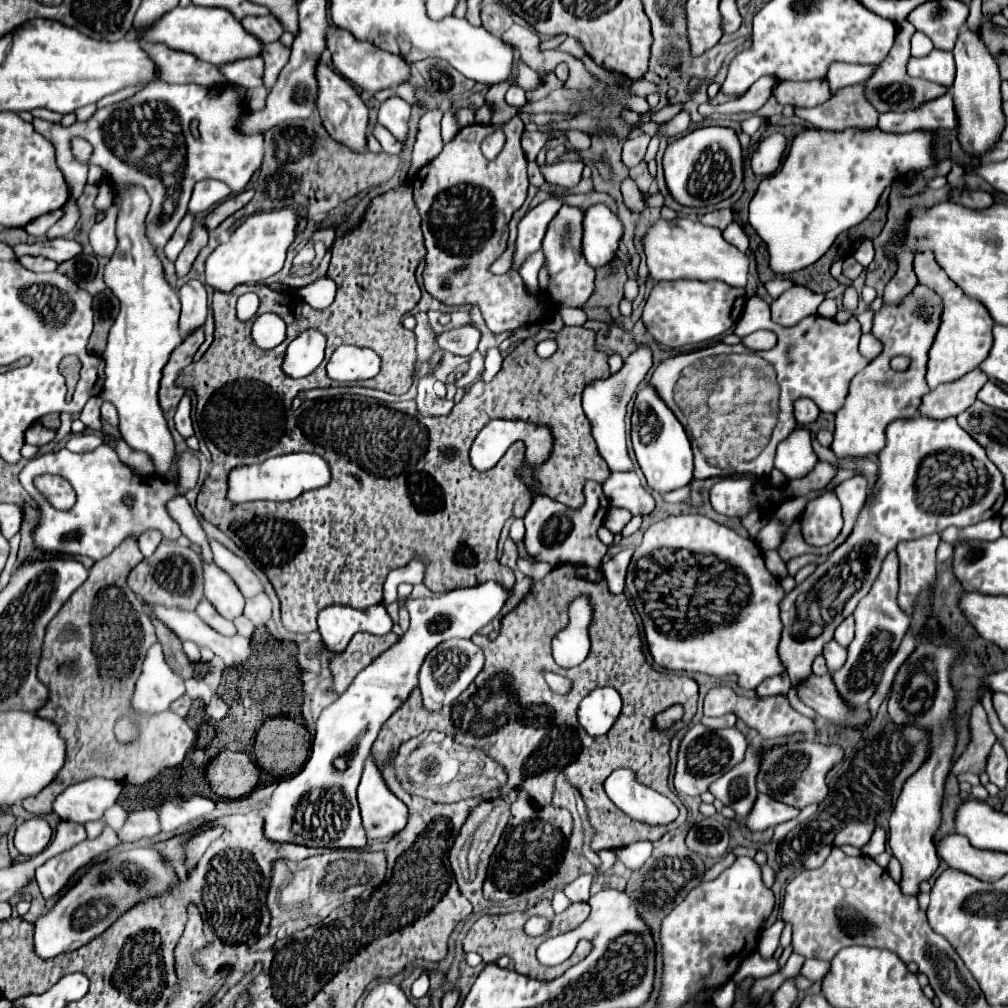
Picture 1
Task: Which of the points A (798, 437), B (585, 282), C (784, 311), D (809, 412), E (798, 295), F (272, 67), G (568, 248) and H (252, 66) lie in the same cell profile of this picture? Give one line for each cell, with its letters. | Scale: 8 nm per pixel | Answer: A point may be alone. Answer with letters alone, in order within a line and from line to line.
A
B G
C E
D
F
H

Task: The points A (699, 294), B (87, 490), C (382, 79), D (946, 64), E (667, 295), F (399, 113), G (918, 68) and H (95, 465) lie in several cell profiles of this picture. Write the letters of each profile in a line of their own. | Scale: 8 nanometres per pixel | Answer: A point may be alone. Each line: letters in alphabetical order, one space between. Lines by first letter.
A E
B H
C
D G
F

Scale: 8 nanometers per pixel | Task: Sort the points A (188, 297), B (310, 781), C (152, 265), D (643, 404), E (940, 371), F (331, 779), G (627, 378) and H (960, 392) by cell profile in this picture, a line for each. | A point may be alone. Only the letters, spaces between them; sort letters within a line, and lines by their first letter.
A
B F
C
D
E
G
H

